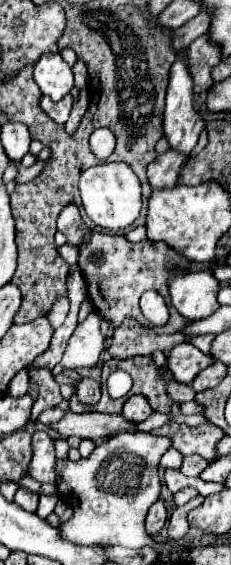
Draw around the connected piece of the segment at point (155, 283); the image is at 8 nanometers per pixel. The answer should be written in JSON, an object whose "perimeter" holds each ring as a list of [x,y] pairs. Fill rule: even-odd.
{"perimeter":[[[67,204],[67,206],[61,210],[61,214],[59,214],[59,218],[57,218],[57,228],[67,236],[67,244],[79,248],[79,262],[77,262],[77,264],[79,264],[81,274],[83,274],[83,280],[85,280],[85,284],[87,284],[87,298],[91,300],[95,312],[97,312],[103,320],[111,322],[113,328],[117,328],[125,318],[135,318],[135,320],[139,320],[139,324],[145,324],[145,326],[149,328],[149,322],[143,318],[143,314],[141,314],[141,310],[139,310],[139,298],[141,298],[141,294],[147,292],[147,290],[157,290],[157,292],[165,298],[165,302],[169,304],[169,312],[171,312],[169,322],[167,322],[165,326],[157,328],[157,332],[177,332],[177,330],[181,330],[181,328],[185,328],[185,326],[191,324],[191,320],[185,320],[185,318],[171,306],[169,292],[167,292],[167,270],[165,270],[165,266],[169,266],[169,268],[179,268],[179,266],[181,266],[181,268],[183,268],[183,266],[191,264],[191,266],[195,266],[193,270],[203,270],[203,268],[209,268],[209,264],[197,264],[197,262],[185,260],[179,252],[175,252],[173,248],[169,248],[165,242],[151,242],[151,240],[129,242],[125,236],[111,236],[111,234],[95,234],[95,232],[89,232],[89,228],[83,224],[83,220],[81,220],[79,210],[77,210],[75,204]],[[85,236],[89,236],[89,242],[83,242]]]}

